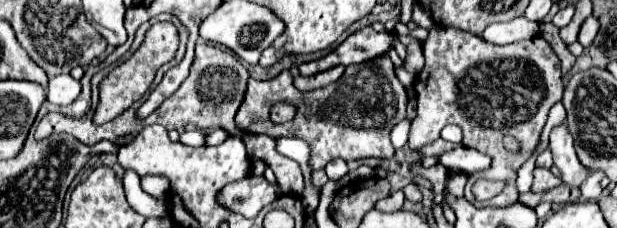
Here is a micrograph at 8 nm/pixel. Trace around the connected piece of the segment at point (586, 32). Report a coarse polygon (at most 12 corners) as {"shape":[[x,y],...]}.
{"shape":[[588,16],[580,28],[578,42],[590,46],[600,22]]}

